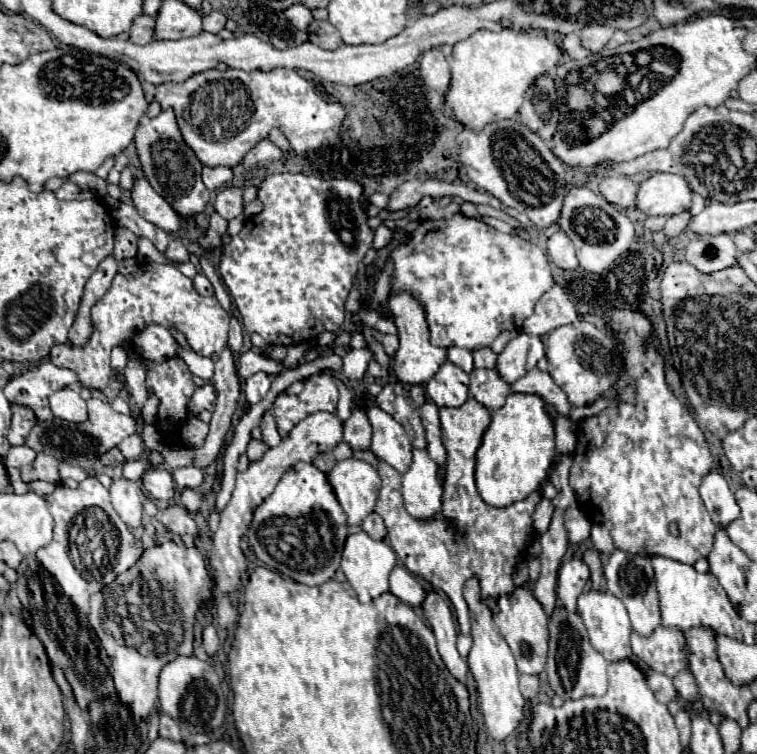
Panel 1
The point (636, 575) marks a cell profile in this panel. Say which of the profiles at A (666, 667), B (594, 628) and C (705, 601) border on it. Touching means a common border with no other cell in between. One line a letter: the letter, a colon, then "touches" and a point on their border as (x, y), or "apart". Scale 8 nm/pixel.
A: touches (651, 632)
B: touches (624, 606)
C: touches (655, 581)

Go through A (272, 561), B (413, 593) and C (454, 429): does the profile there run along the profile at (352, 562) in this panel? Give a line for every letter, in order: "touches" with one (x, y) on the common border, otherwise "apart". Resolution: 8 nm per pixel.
A: touches (343, 548)
B: touches (389, 576)
C: touches (395, 553)

